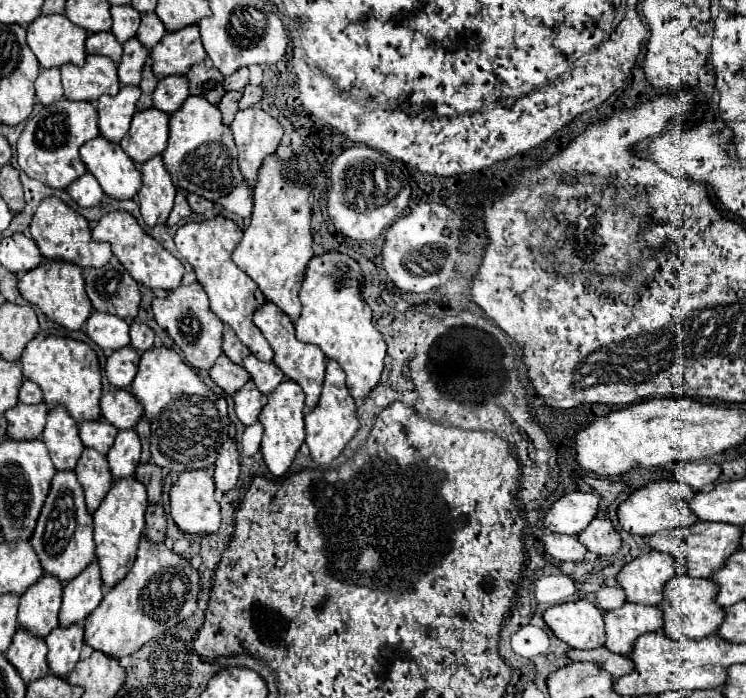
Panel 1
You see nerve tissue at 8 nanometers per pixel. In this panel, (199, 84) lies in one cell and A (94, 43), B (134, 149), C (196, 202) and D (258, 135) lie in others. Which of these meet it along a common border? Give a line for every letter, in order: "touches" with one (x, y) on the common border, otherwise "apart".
A: apart
B: apart
C: apart
D: apart

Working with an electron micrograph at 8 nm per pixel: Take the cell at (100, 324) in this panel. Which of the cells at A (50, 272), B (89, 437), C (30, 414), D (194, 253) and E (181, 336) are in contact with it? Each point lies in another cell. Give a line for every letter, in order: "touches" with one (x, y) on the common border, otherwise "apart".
A: touches (87, 319)
B: apart
C: apart
D: apart
E: apart

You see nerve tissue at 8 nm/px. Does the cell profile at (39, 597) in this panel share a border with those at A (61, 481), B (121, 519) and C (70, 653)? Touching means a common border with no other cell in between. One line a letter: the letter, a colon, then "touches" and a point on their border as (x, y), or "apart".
A: touches (54, 576)
B: apart
C: touches (52, 630)

